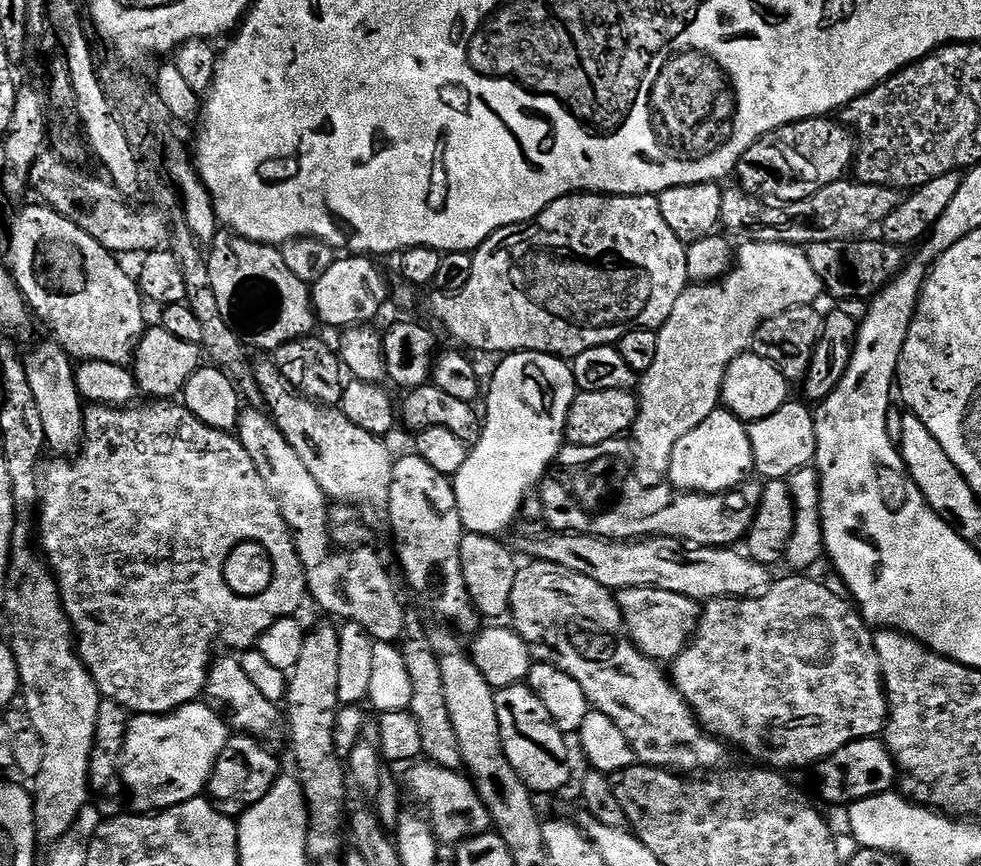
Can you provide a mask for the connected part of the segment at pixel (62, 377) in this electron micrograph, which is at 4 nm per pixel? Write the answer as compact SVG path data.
M49 342L49 344L38 345L37 348L33 350L32 357L30 355L27 357L26 363L28 366L28 377L30 378L30 390L34 390L34 398L38 402L38 411L42 413L42 428L46 430L48 448L52 450L57 448L57 450L60 451L57 453L60 454L75 453L85 439L85 405L82 403L82 397L76 385L76 368L74 367L73 357L64 351L62 345Z

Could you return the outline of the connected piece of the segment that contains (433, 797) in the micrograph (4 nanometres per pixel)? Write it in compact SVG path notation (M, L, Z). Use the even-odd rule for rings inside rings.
M416 762L407 772L408 784L412 787L417 802L424 804L423 811L430 817L432 830L441 845L455 846L466 838L477 836L492 828L492 819L482 798L463 771L443 768L431 762Z

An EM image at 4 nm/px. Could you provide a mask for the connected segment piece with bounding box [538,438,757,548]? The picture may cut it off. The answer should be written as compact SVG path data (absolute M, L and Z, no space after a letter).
M617 438L615 440L607 440L598 446L578 446L577 444L568 444L561 448L559 454L556 455L556 460L552 463L552 467L548 469L542 483L538 488L538 495L541 502L544 504L543 519L548 522L549 529L552 532L581 532L587 536L600 536L603 540L643 540L649 536L665 536L666 538L674 538L675 540L686 540L690 544L701 544L707 548L726 548L736 546L747 537L752 520L756 516L757 505L751 504L746 497L743 496L743 491L733 490L731 492L722 492L719 494L705 494L703 492L680 492L679 489L673 488L667 482L656 482L651 486L645 486L640 480L639 475L634 471L634 448L627 439Z

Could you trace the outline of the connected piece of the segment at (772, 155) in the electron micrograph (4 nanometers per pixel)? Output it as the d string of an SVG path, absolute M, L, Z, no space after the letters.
M816 116L813 120L799 120L766 133L738 162L734 176L752 196L761 196L764 200L785 200L792 204L795 200L811 201L826 186L845 179L849 175L856 158L856 137L851 128L839 119Z

